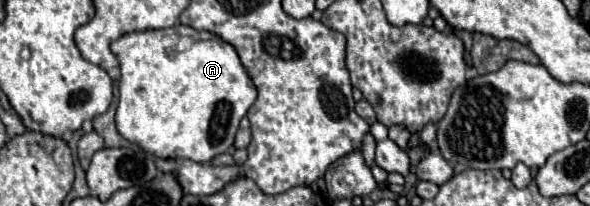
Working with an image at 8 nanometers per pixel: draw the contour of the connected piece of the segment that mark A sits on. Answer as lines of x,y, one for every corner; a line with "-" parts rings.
175,25
169,29
127,33
111,43
111,51
117,55
121,67
117,129
127,141
161,159
191,159
197,163
207,163
233,145
239,121
255,103
257,89
231,43
209,31

